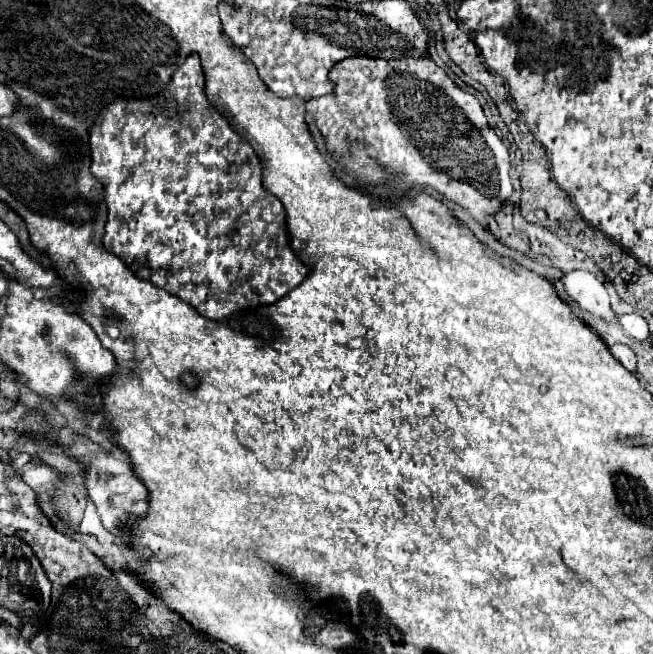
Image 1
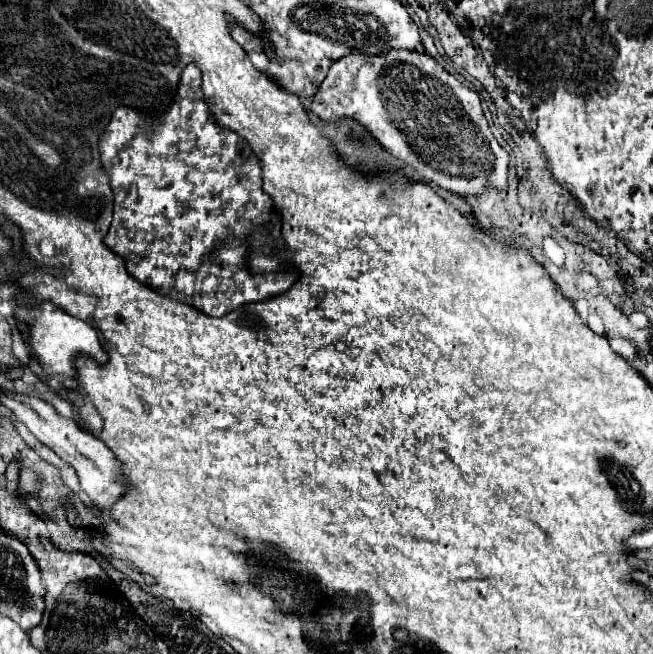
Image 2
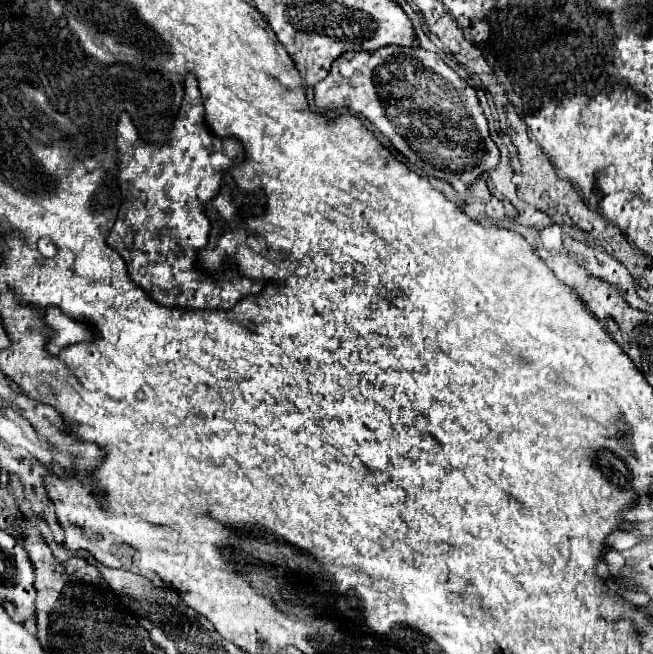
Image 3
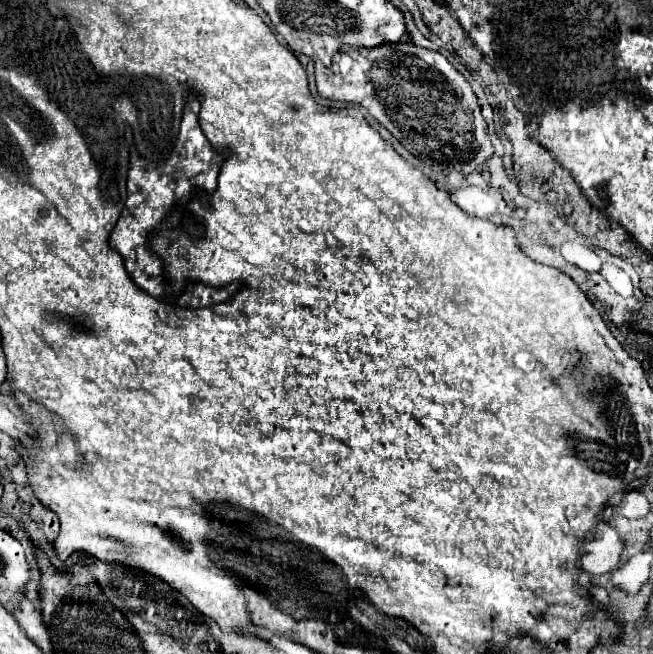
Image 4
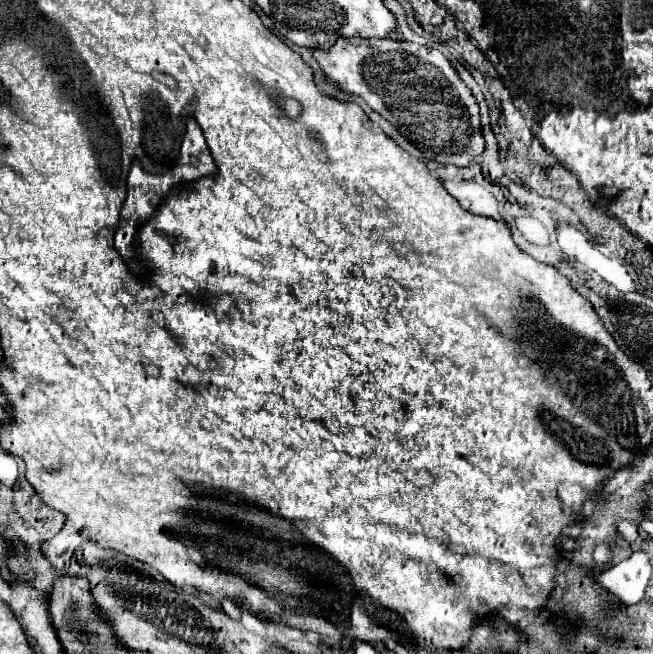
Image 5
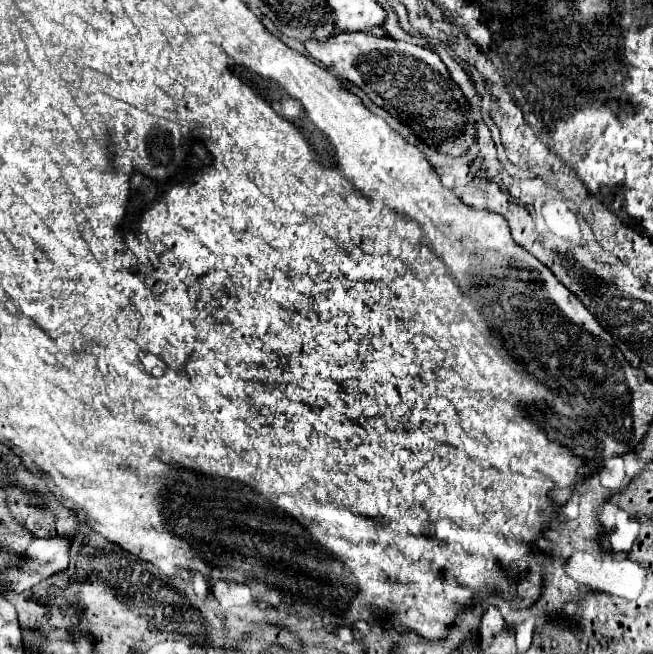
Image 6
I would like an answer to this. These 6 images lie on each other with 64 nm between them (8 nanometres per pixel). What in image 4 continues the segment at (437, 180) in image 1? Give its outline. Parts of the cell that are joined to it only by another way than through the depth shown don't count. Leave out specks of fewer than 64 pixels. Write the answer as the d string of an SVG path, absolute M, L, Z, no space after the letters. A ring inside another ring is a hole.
M412 42L384 44L380 48L350 48L350 50L338 52L332 58L330 68L320 68L320 64L316 66L316 88L322 100L330 98L330 100L358 104L366 108L368 114L378 124L382 124L410 154L414 154L420 160L432 160L434 164L442 166L442 170L456 166L466 176L494 156L494 146L486 134L486 120L480 114L478 98L472 86L440 52L420 48ZM376 68L380 68L378 74L382 70L390 70L388 82L392 82L392 86L382 88L382 84L380 86L374 84L372 70Z

